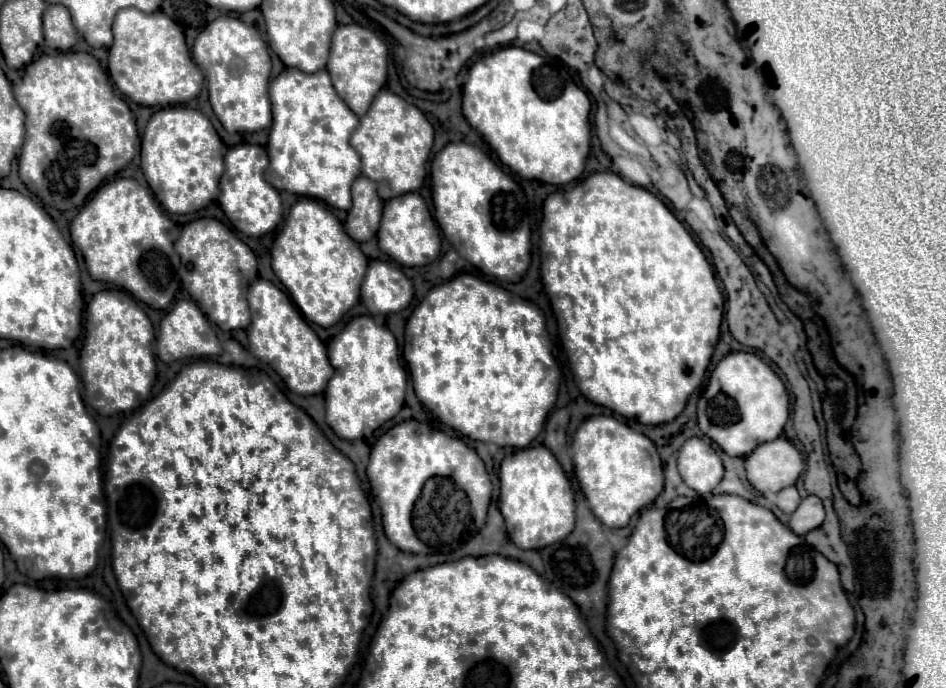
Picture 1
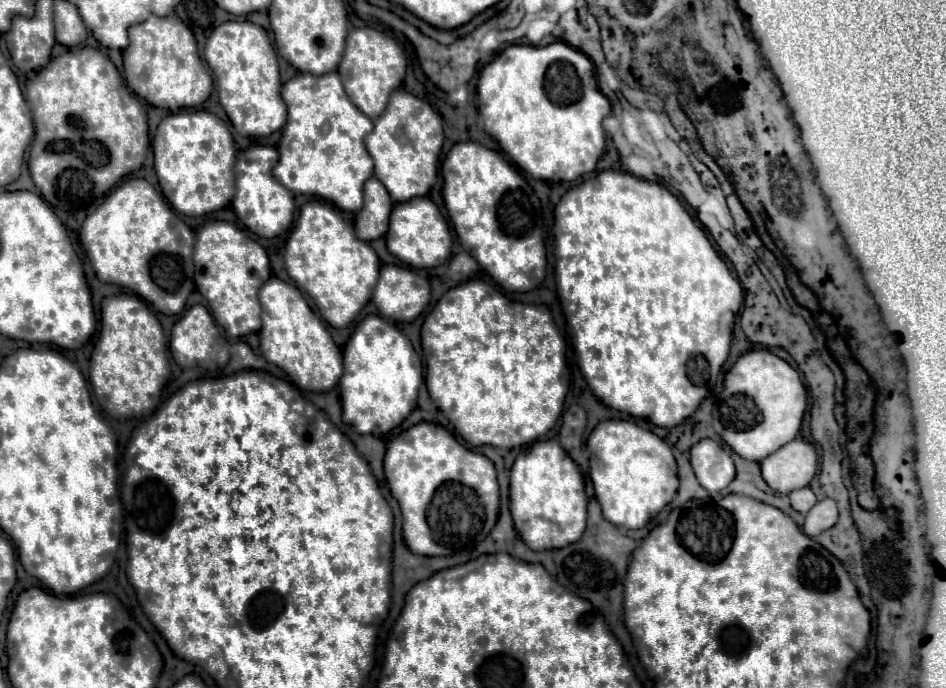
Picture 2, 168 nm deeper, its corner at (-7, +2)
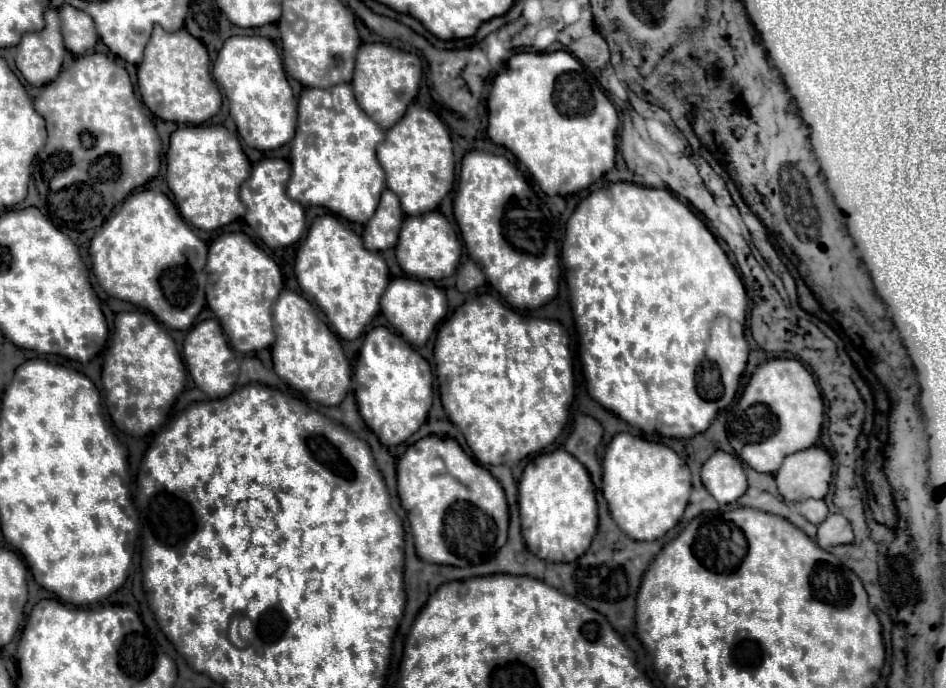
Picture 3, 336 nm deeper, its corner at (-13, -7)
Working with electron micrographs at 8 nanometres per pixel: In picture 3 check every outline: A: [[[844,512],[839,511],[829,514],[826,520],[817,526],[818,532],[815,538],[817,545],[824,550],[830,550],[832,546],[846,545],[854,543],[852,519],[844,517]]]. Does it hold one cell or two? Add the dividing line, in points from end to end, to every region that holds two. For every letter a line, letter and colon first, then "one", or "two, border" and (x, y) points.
A: one

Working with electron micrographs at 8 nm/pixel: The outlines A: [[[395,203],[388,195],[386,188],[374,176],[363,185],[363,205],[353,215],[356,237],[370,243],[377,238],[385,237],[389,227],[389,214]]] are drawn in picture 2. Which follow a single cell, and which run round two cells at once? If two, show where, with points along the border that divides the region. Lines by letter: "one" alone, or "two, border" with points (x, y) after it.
A: one

